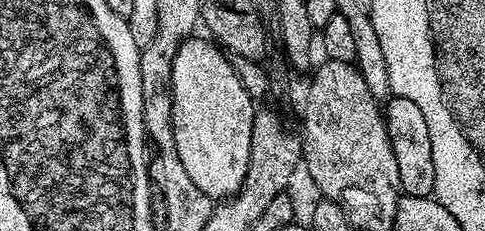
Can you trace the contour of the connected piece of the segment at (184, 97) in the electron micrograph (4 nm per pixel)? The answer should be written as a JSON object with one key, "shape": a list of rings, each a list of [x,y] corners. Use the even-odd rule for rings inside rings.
{"shape":[[[199,37],[185,39],[176,53],[172,67],[172,121],[176,153],[188,169],[188,177],[196,181],[196,189],[215,201],[233,197],[248,173],[248,153],[252,145],[252,121],[256,110],[252,96],[246,91],[243,76],[234,70],[229,58],[213,42],[205,43]]]}

